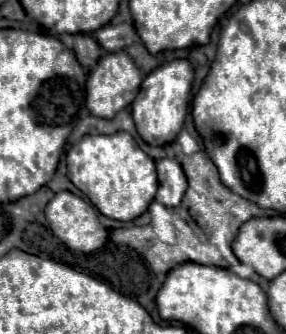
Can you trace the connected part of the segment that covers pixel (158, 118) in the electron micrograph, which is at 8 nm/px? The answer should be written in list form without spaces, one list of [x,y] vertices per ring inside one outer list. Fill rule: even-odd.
[[[174,59],[170,63],[156,67],[146,75],[146,79],[142,81],[140,93],[132,103],[132,117],[134,117],[138,135],[148,145],[160,147],[160,145],[172,143],[178,137],[184,125],[184,117],[188,113],[192,79],[194,79],[194,69],[186,59]]]

